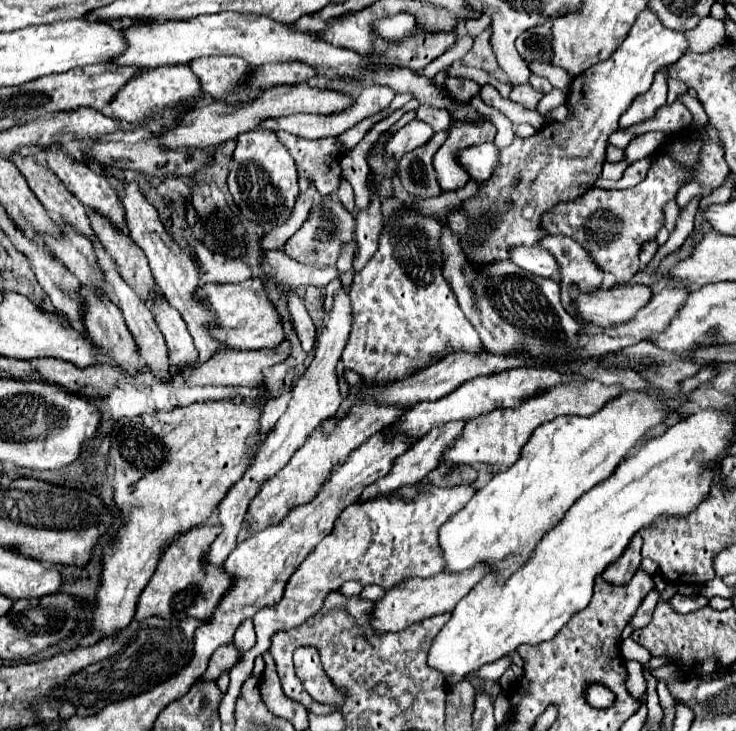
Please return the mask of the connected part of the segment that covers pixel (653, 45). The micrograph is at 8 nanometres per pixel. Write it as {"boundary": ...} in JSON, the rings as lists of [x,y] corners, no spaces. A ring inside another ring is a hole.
{"boundary":[[[651,10],[641,12],[613,56],[573,80],[567,96],[569,116],[563,122],[547,124],[525,140],[515,136],[511,146],[501,148],[499,166],[491,178],[479,182],[477,194],[447,214],[447,224],[459,236],[467,262],[483,268],[509,260],[509,252],[515,246],[537,246],[547,236],[541,226],[543,214],[555,204],[575,200],[593,188],[605,162],[607,140],[617,132],[621,114],[637,96],[651,88],[655,72],[677,62],[685,48],[683,34],[663,28]]]}

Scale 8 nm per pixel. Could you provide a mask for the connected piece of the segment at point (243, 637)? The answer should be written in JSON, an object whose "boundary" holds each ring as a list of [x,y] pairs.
{"boundary":[[[245,620],[234,634],[233,642],[241,652],[246,652],[253,646],[253,620]]]}

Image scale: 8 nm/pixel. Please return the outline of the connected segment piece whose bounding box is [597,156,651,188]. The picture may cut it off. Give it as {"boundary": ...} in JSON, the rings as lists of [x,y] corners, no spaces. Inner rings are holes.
{"boundary":[[[645,156],[645,158],[629,164],[629,168],[625,170],[621,180],[617,180],[617,182],[615,180],[607,180],[603,184],[597,182],[597,186],[601,186],[601,188],[631,188],[631,186],[639,184],[645,178],[649,168],[651,168],[651,156]]]}

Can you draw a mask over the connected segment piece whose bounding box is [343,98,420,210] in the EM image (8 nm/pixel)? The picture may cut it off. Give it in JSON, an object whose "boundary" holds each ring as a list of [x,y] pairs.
{"boundary":[[[413,98],[411,102],[407,102],[401,110],[393,112],[389,118],[381,120],[379,124],[375,124],[365,138],[351,150],[351,156],[347,156],[347,160],[343,160],[343,172],[347,172],[347,180],[355,190],[355,202],[357,202],[357,210],[365,210],[367,204],[367,186],[365,186],[365,178],[369,174],[369,164],[367,164],[367,150],[371,150],[371,144],[375,144],[375,140],[379,138],[381,132],[387,132],[389,126],[393,126],[405,112],[409,110],[417,110],[420,102]]]}

